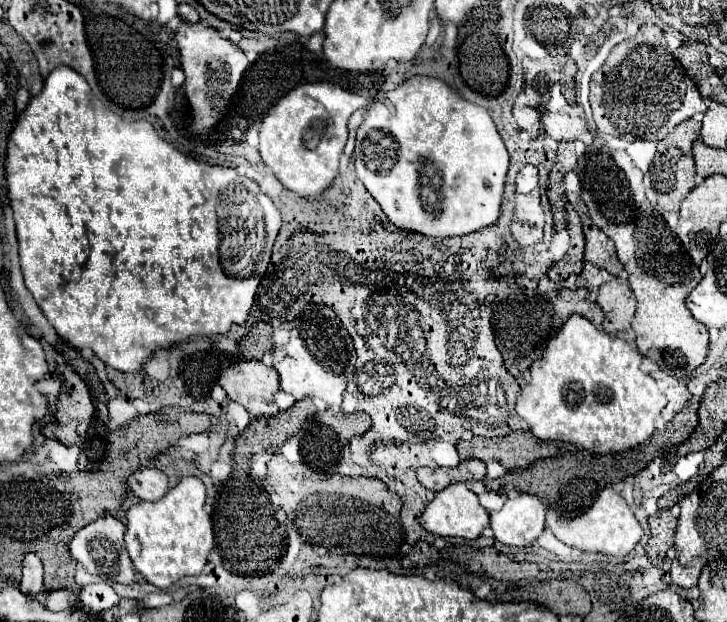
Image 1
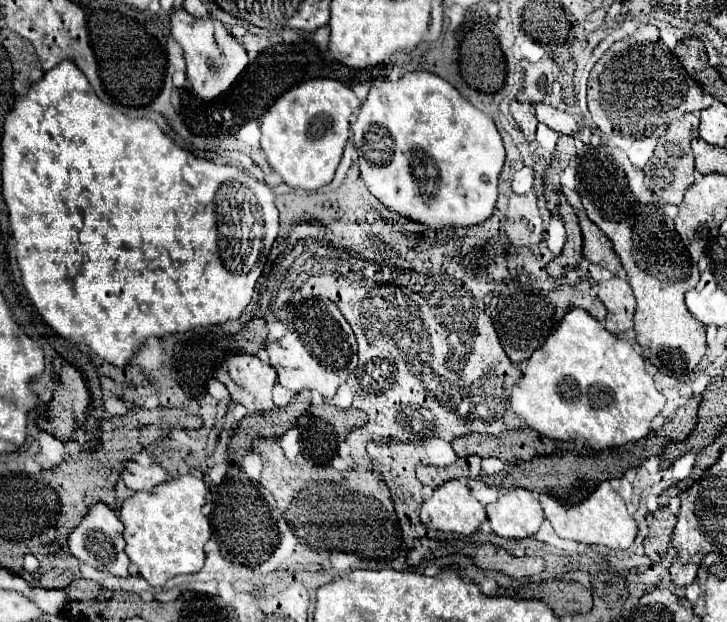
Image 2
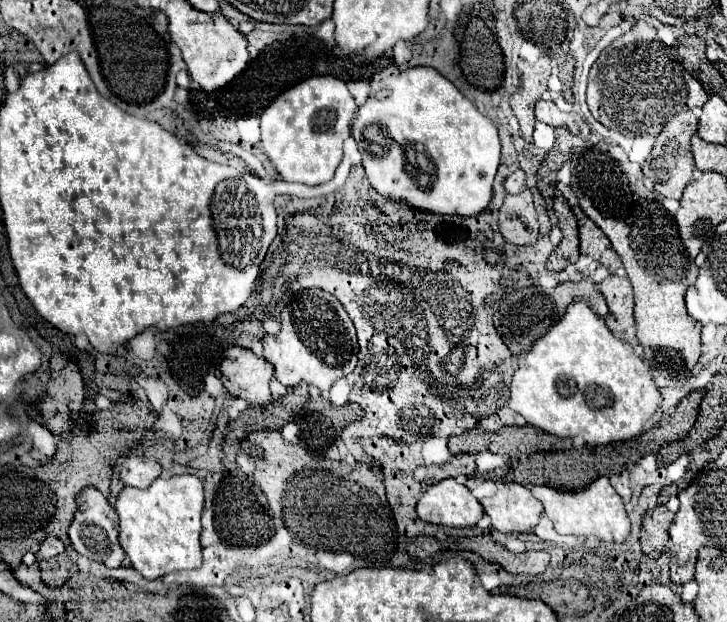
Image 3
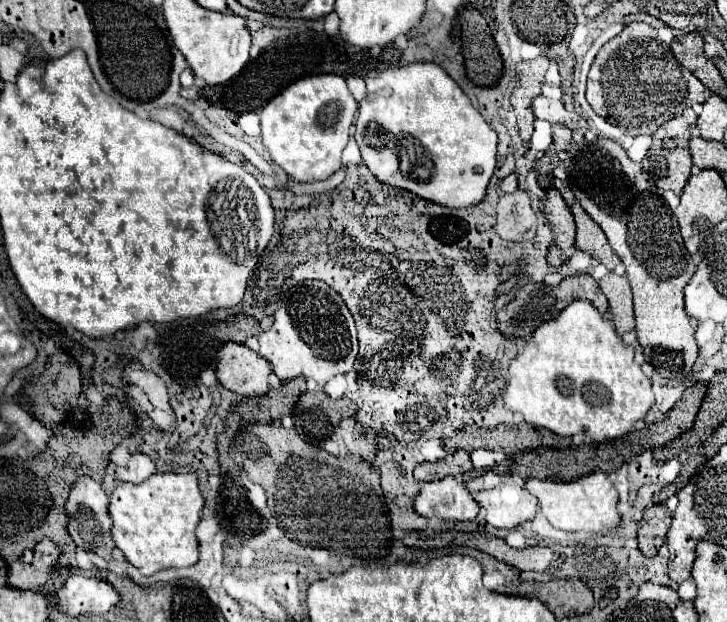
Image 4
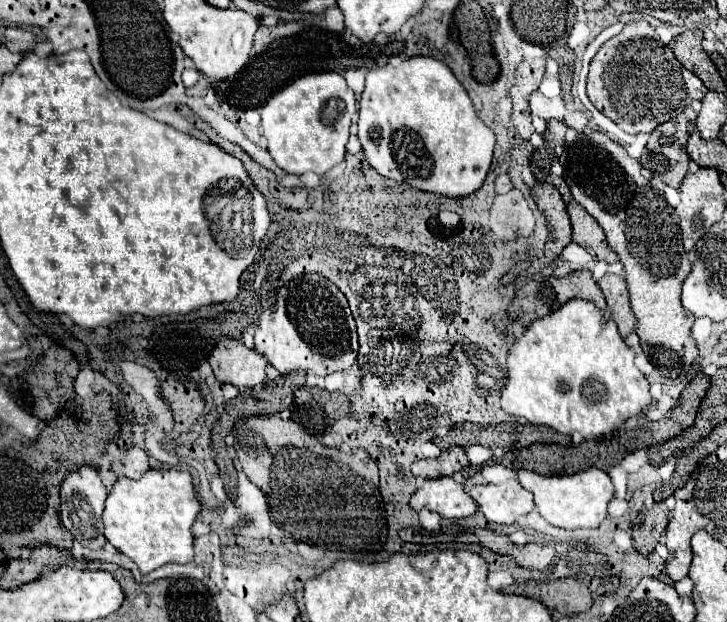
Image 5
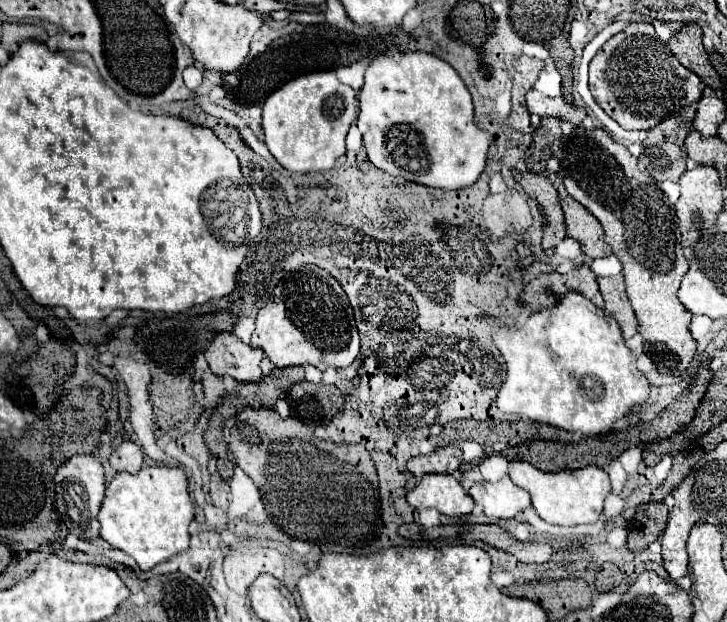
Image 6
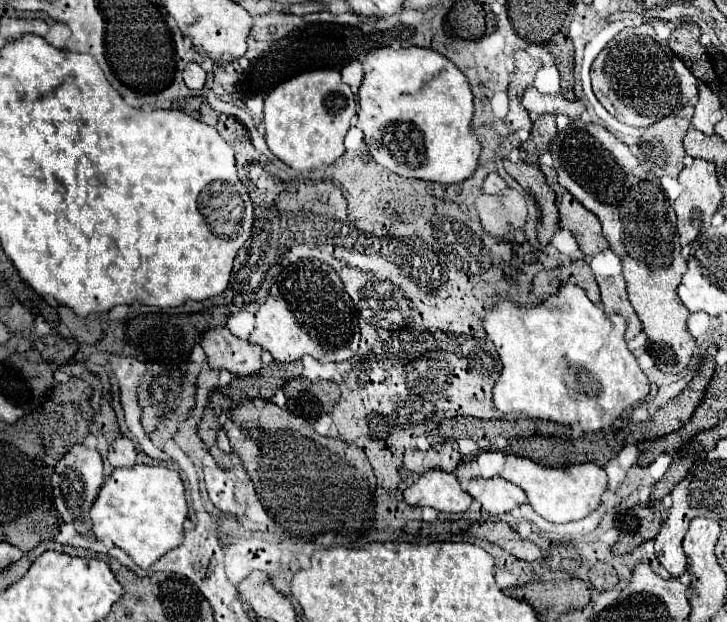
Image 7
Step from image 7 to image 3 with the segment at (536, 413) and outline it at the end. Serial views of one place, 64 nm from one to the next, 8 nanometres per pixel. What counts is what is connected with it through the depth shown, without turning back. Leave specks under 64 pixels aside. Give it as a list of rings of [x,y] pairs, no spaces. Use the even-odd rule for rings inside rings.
[[[574,302],[574,304],[570,304],[568,310],[566,310],[566,314],[564,314],[564,318],[562,318],[556,326],[552,326],[552,328],[532,346],[532,350],[530,350],[528,354],[524,354],[522,364],[518,366],[518,370],[516,370],[514,378],[512,378],[512,384],[510,384],[510,400],[508,400],[508,406],[510,406],[514,412],[518,412],[520,416],[524,416],[524,420],[526,420],[530,426],[540,428],[540,430],[544,430],[544,432],[548,432],[548,434],[552,434],[552,436],[558,436],[558,438],[584,436],[584,440],[586,440],[588,446],[602,446],[602,444],[612,444],[612,442],[624,442],[624,440],[632,440],[632,438],[640,436],[640,434],[642,434],[642,426],[654,416],[654,412],[660,408],[660,404],[662,404],[662,394],[658,392],[658,388],[656,388],[656,384],[654,384],[654,380],[652,380],[650,370],[648,370],[648,368],[644,366],[644,362],[634,354],[632,346],[630,346],[628,342],[616,338],[616,336],[608,330],[608,326],[604,324],[604,320],[598,318],[592,310],[588,310],[588,306],[586,306],[584,302]],[[630,380],[634,380],[636,386],[630,386]]]

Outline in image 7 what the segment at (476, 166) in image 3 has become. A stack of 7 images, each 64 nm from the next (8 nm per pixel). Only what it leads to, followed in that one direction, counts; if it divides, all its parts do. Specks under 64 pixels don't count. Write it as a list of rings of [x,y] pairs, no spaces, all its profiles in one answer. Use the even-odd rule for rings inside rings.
[[[376,48],[372,50],[366,60],[364,60],[364,80],[362,86],[358,90],[358,104],[360,104],[360,112],[358,112],[358,128],[364,132],[364,142],[368,146],[368,152],[372,156],[374,162],[378,162],[380,166],[388,168],[390,172],[404,176],[404,178],[418,178],[418,180],[428,180],[428,182],[438,182],[438,184],[458,184],[464,182],[468,178],[474,176],[476,168],[478,168],[478,158],[480,158],[480,150],[482,144],[478,140],[478,136],[472,132],[470,120],[474,114],[474,106],[472,106],[472,92],[468,86],[466,76],[444,56],[440,56],[434,50],[426,50],[426,48],[402,48],[402,50],[392,50],[392,48]]]

